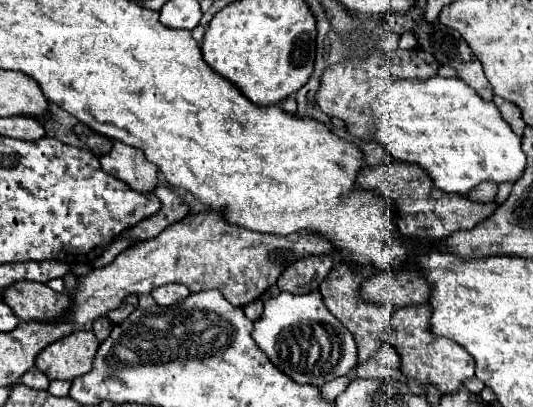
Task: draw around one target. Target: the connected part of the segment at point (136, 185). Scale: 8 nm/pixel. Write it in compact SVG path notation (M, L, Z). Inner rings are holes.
M113 140L113 150L107 156L101 156L101 166L107 174L113 174L141 194L153 192L157 186L157 166L153 166L141 150L133 150L119 140Z

